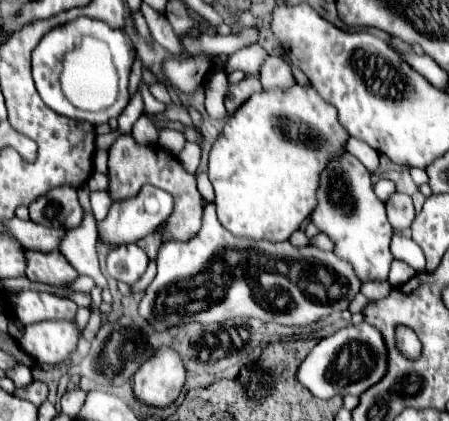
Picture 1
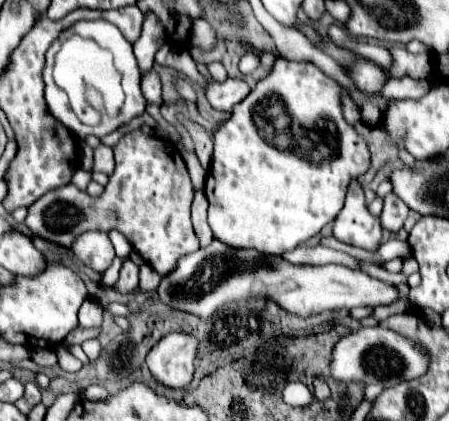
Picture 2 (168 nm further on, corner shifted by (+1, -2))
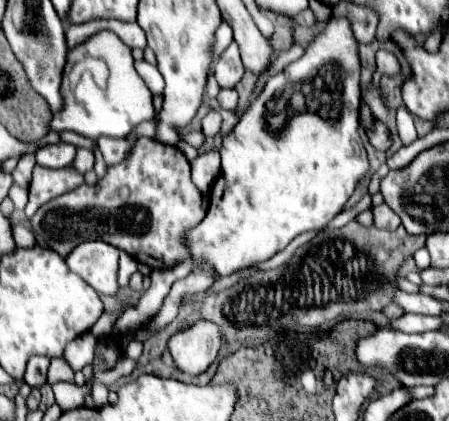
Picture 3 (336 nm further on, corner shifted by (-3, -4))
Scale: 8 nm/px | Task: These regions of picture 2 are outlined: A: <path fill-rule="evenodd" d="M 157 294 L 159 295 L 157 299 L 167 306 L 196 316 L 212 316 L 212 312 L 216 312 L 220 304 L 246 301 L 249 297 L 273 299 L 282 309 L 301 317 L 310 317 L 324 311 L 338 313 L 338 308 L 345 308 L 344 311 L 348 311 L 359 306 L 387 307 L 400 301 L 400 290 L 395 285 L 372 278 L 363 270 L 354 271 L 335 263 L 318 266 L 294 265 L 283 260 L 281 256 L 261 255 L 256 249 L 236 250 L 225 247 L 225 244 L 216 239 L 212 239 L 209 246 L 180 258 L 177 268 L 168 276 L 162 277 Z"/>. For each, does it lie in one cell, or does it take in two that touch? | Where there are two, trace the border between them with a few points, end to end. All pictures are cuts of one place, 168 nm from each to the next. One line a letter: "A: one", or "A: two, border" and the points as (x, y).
A: one

